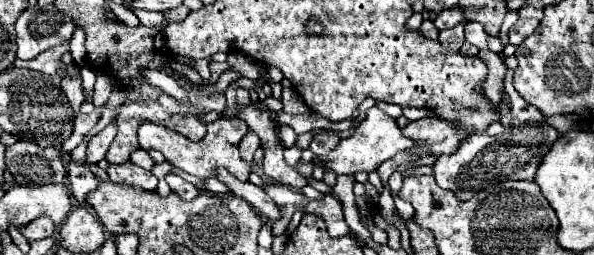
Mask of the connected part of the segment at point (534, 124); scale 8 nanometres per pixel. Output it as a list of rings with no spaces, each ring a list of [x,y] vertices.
[[[508,68],[504,78],[504,87],[511,96],[511,116],[513,126],[505,128],[505,132],[495,138],[487,134],[473,134],[459,144],[459,148],[449,156],[439,156],[433,162],[433,178],[443,188],[453,192],[461,202],[471,200],[477,192],[505,182],[505,180],[533,180],[541,156],[551,148],[557,140],[559,132],[543,122],[541,112],[537,112],[531,104],[527,104],[513,86],[514,70]]]

